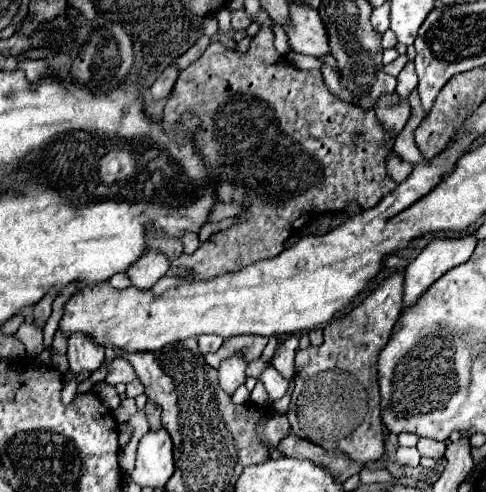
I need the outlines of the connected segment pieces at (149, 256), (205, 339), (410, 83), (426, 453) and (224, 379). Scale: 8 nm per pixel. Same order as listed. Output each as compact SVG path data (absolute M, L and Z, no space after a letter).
M146 249L142 253L142 257L128 267L128 277L134 287L148 289L160 277L164 277L168 273L168 267L170 267L170 261L164 253L154 251L154 249Z
M200 335L198 337L198 345L200 345L200 351L202 353L208 353L208 351L218 351L218 347L222 345L224 339L220 339L218 335Z
M412 61L406 63L406 67L398 75L398 85L396 85L396 95L400 101L408 101L408 95L412 89L416 89L416 71L412 69Z
M420 439L416 449L420 451L422 457L432 457L432 459L442 459L444 457L444 449L446 445L440 443L440 441L434 441L434 439Z
M230 357L226 359L220 367L218 367L218 377L220 377L220 387L232 395L236 391L236 387L244 385L246 381L246 367L248 363L240 357Z

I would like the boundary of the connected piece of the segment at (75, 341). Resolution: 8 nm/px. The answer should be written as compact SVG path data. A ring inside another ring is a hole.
M74 333L68 337L68 351L66 351L70 371L96 371L104 361L104 349L92 341L92 337L84 337L84 333Z

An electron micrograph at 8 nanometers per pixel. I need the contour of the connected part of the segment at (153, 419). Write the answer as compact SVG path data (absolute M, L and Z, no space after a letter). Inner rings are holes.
M148 401L146 407L144 407L144 413L148 417L148 423L150 423L150 429L160 429L160 407L154 403L154 401Z

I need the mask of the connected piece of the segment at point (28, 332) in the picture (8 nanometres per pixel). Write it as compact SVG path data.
M23 323L14 334L16 338L23 342L27 355L39 356L43 350L43 333L36 329L33 324Z

